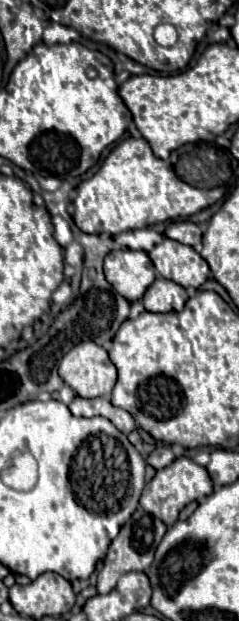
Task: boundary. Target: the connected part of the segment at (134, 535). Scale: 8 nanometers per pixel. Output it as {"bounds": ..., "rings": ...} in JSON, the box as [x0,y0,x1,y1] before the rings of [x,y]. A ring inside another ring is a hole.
{"bounds":[96,509,166,593],"rings":[[[136,509],[134,515],[130,517],[130,521],[126,525],[122,525],[118,537],[112,539],[112,543],[108,547],[108,553],[102,561],[102,569],[98,573],[98,583],[96,583],[98,593],[110,593],[116,587],[118,579],[128,571],[146,571],[150,567],[150,563],[154,561],[154,551],[156,551],[158,543],[162,541],[164,533],[166,533],[166,525],[160,519],[152,517],[150,513],[146,513],[142,509]]]}

